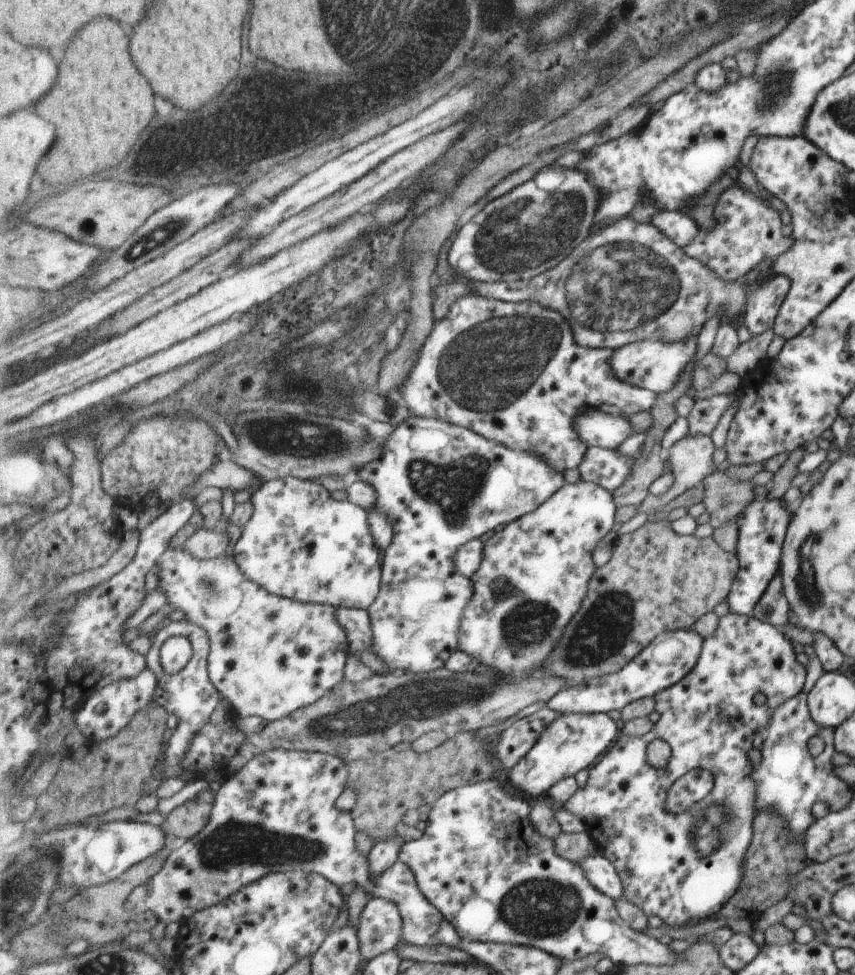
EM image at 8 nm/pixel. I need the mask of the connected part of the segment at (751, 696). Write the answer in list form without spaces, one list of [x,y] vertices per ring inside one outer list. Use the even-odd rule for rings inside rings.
[[[727,613],[722,617],[718,617],[715,630],[703,639],[703,652],[700,653],[695,668],[678,683],[668,686],[667,689],[663,689],[654,696],[655,711],[659,714],[659,719],[656,720],[654,729],[638,737],[621,735],[612,748],[589,768],[590,775],[587,784],[584,787],[578,787],[577,792],[563,804],[561,809],[567,810],[582,820],[585,830],[596,840],[601,854],[613,863],[615,870],[621,877],[625,898],[641,908],[648,917],[657,916],[667,926],[709,922],[709,918],[717,918],[721,908],[727,905],[728,901],[731,901],[732,897],[735,896],[737,888],[741,884],[741,876],[743,876],[743,871],[745,870],[745,857],[752,840],[753,820],[755,820],[755,812],[757,810],[757,782],[750,777],[756,772],[753,767],[753,734],[767,732],[773,711],[802,690],[807,670],[795,661],[795,655],[790,640],[784,635],[783,631],[772,624],[761,622],[760,619],[756,619],[751,614]],[[655,738],[661,738],[669,745],[670,756],[665,768],[653,768],[647,762],[647,746]],[[693,769],[709,771],[713,781],[711,790],[700,801],[696,802],[695,810],[691,814],[685,811],[679,811],[678,813],[668,811],[665,809],[665,802],[669,790],[679,778]]]

